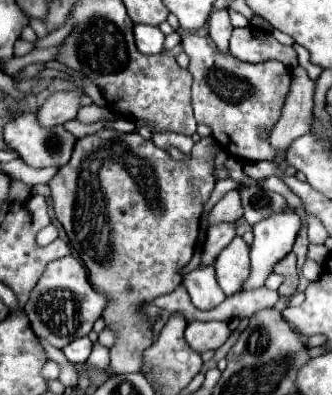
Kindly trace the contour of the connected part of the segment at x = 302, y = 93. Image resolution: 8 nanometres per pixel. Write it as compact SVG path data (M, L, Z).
M297 66L293 70L293 82L281 118L269 136L269 144L275 150L275 164L281 164L285 160L285 150L297 136L309 132L309 116L313 116L313 88L315 82L309 80L307 72L301 66Z

